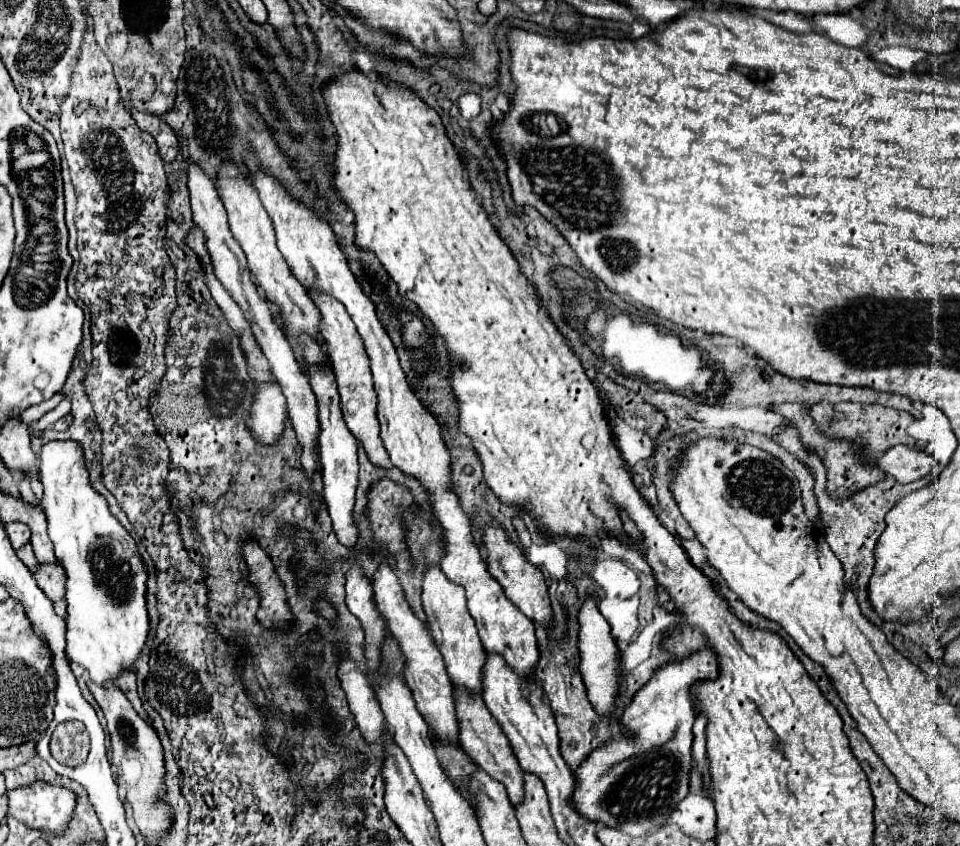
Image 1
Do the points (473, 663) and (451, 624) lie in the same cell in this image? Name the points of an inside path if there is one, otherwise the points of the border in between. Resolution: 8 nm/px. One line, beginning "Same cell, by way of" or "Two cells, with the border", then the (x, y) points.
Same cell, by way of (469, 646)

